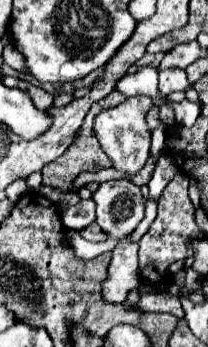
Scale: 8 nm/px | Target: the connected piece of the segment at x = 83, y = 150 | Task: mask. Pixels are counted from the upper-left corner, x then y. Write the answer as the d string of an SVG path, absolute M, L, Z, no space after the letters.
M112 91L108 97L104 97L102 101L94 103L94 105L90 107L90 111L88 111L88 115L86 115L86 119L84 119L84 125L82 125L82 129L80 129L80 135L76 137L76 141L72 143L72 147L68 147L68 151L66 151L62 157L58 157L54 163L48 163L48 165L42 169L44 185L52 185L52 187L56 187L56 189L60 189L60 191L74 191L74 179L76 179L82 171L100 171L100 169L112 167L112 161L104 155L102 147L100 147L100 143L98 143L98 139L96 139L96 135L94 135L92 123L94 123L94 117L96 117L98 113L102 113L104 109L110 109L110 107L120 105L124 99L126 99L126 95L122 95L120 91Z

